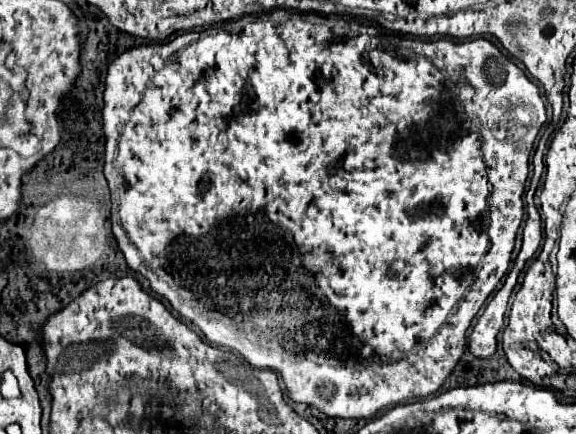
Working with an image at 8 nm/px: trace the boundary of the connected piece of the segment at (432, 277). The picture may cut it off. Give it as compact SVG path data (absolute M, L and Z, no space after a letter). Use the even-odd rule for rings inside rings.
M238 19L238 21L226 23L220 31L216 31L212 35L194 39L194 33L184 33L184 35L172 39L172 41L176 43L174 49L178 49L178 53L174 57L170 57L172 55L170 53L172 51L170 43L164 43L164 45L142 45L129 49L122 53L120 57L116 57L110 63L108 75L106 75L106 91L104 91L104 107L102 107L102 117L104 117L104 127L102 129L104 129L104 135L106 135L104 175L106 175L109 184L112 182L112 185L110 185L112 233L116 235L118 247L120 247L120 251L126 257L128 267L132 271L136 271L136 273L144 275L150 281L152 291L156 295L168 299L170 305L172 305L172 309L176 309L180 313L180 317L184 317L192 325L196 325L210 343L216 343L220 347L226 347L226 349L242 355L254 367L272 369L272 371L280 373L282 379L284 379L284 385L286 385L286 393L288 393L288 397L292 401L314 405L316 409L320 409L328 417L372 417L380 409L388 409L388 407L392 407L396 403L430 397L434 391L438 391L438 387L444 383L444 379L452 373L454 365L458 363L460 355L464 353L464 347L466 347L466 331L468 331L472 319L476 317L476 313L480 311L480 307L484 305L484 301L488 299L488 295L496 289L496 285L500 283L502 275L506 273L506 269L510 265L510 255L512 255L512 249L514 249L514 239L516 239L516 233L518 233L518 227L520 227L522 215L524 215L524 211L522 211L522 195L524 195L524 183L526 183L526 177L528 177L530 149L534 145L534 139L536 139L540 127L546 123L546 109L544 109L544 101L540 97L538 87L524 75L522 69L518 69L512 61L508 61L500 53L500 49L496 45L492 45L484 37L470 39L470 41L450 41L450 39L420 41L420 39L410 39L410 37L398 37L398 35L392 33L392 43L390 43L388 33L382 31L380 27L364 25L364 23L350 21L350 19L336 19L336 25L332 25L332 27L326 25L326 23L310 23L310 21L300 21L300 19L298 21L292 21L290 19L290 21L284 21L284 23ZM152 57L158 57L158 65L166 65L166 69L158 69L160 73L154 73L156 71L156 63L154 63L154 67L152 63L149 63ZM184 105L188 105L188 117L186 119L174 119L174 117L180 117L180 111L184 111Z

